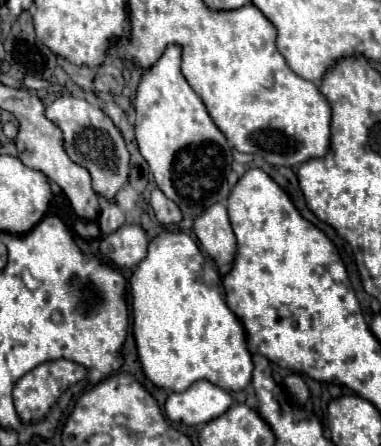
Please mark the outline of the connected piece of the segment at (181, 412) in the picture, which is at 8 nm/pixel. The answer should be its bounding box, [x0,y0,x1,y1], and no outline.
[166,381,232,425]

